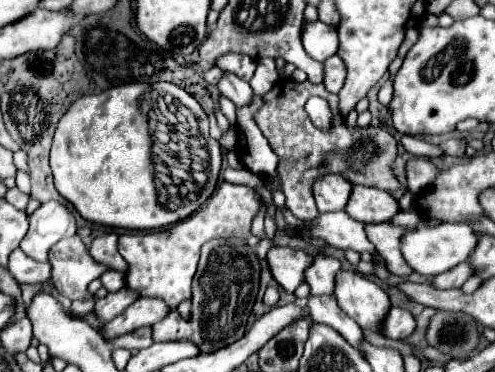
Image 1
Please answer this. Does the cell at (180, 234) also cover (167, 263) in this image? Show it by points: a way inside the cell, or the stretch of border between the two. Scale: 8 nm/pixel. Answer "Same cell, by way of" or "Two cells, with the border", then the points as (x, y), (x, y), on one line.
Same cell, by way of (169, 248)

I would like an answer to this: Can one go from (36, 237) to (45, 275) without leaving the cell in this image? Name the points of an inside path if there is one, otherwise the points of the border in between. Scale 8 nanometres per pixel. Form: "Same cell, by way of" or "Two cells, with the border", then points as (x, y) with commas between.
Two cells, with the border (20, 247), (20, 249), (34, 261), (48, 261)

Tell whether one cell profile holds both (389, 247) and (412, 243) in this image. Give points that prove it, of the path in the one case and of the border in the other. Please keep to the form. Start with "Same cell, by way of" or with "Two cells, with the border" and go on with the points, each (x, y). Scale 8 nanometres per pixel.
Two cells, with the border (410, 229), (410, 232), (403, 236), (401, 252), (407, 264), (414, 271)

